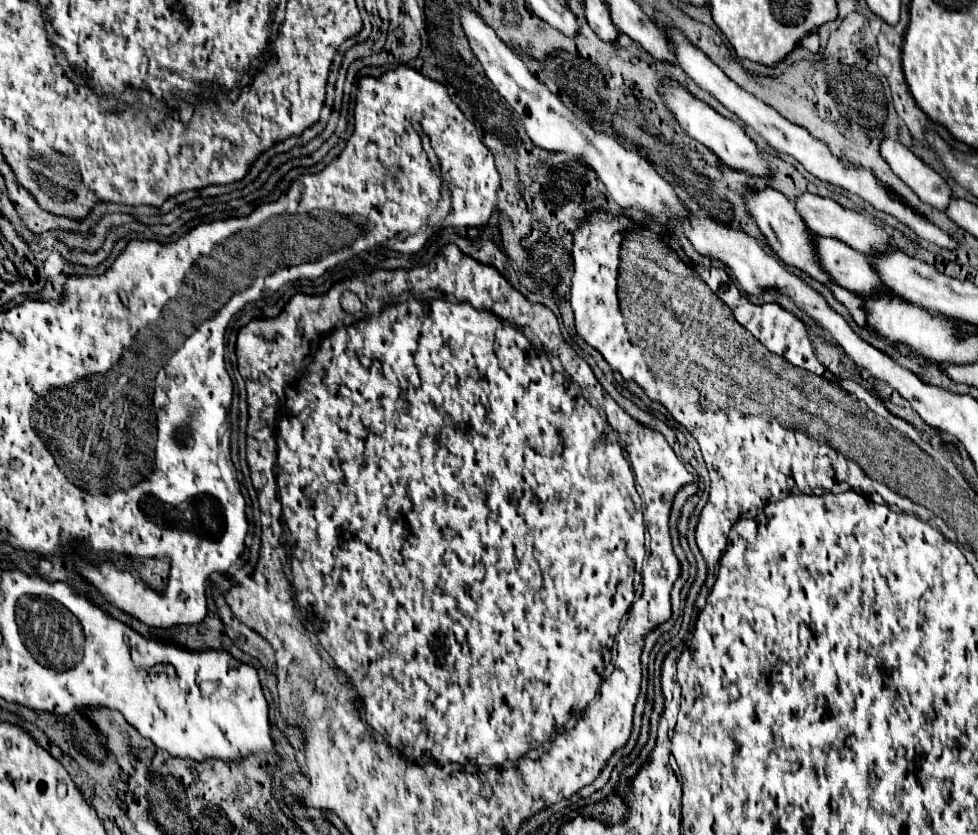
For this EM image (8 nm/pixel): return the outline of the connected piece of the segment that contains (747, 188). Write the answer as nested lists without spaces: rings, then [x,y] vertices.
[[[742,184],[742,186],[740,186],[740,198],[742,198],[742,202],[744,202],[748,214],[752,216],[754,224],[758,226],[758,230],[760,230],[762,236],[766,238],[768,246],[776,252],[776,256],[778,256],[782,262],[786,262],[786,264],[790,264],[790,266],[796,266],[796,268],[804,270],[806,274],[810,274],[812,278],[816,278],[816,280],[824,282],[826,286],[830,286],[832,292],[834,292],[834,296],[836,296],[836,300],[840,300],[840,302],[852,312],[854,320],[856,320],[860,326],[866,326],[866,318],[864,318],[864,310],[862,310],[860,300],[858,300],[852,292],[846,292],[844,288],[838,288],[832,280],[828,280],[828,276],[822,272],[822,268],[818,268],[818,262],[814,260],[814,256],[810,256],[810,242],[808,242],[808,240],[810,240],[810,230],[802,224],[802,218],[794,212],[794,206],[790,204],[790,200],[788,200],[782,192],[778,192],[778,190],[774,190],[774,188],[768,188],[768,186],[766,186],[764,190],[758,190],[758,188],[750,186],[750,184]]]

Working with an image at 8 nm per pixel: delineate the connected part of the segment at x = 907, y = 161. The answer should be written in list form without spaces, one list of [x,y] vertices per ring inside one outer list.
[[[882,140],[880,154],[892,168],[892,172],[910,186],[918,198],[930,204],[936,210],[944,210],[950,202],[952,194],[948,184],[940,174],[936,174],[928,164],[924,164],[916,154],[912,154],[906,146],[894,140]]]

